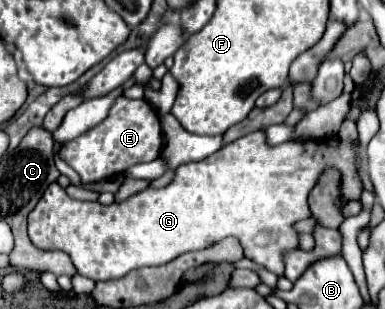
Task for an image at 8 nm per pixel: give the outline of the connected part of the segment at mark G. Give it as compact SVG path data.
M255 131L233 143L223 145L217 153L209 155L203 161L181 165L175 179L167 187L147 187L123 201L113 201L111 205L101 205L99 201L75 201L67 197L65 189L61 189L59 183L51 183L41 201L29 213L29 239L37 249L65 251L77 267L79 275L93 281L111 281L121 279L123 275L139 267L165 265L187 251L211 247L213 243L229 235L239 239L247 259L257 261L255 251L259 235L259 265L275 275L281 275L281 253L299 245L293 223L311 217L311 211L307 209L307 195L325 167L337 167L343 173L341 195L345 199L359 199L361 181L357 177L353 143L341 141L337 149L329 147L325 141L287 141L269 147L265 143L263 131Z

